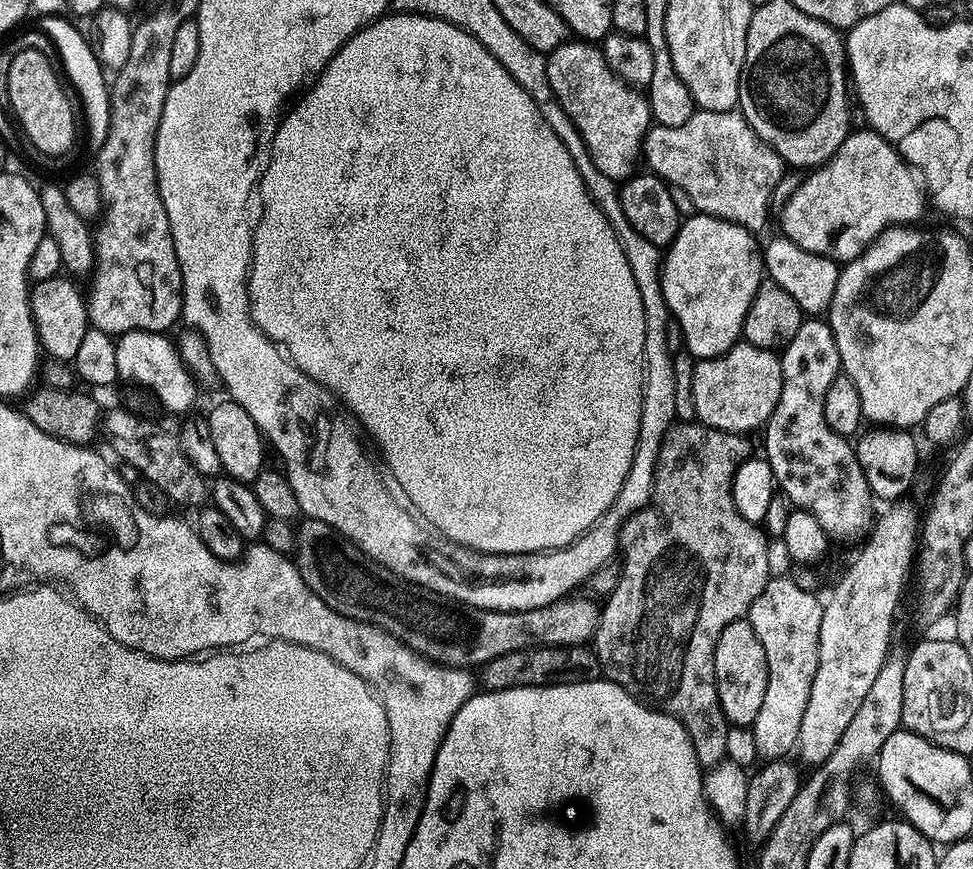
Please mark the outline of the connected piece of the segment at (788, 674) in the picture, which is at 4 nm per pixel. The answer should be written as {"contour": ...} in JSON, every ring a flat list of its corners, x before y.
{"contour":[[787,575,769,579,768,584,754,598,746,619,754,626,754,634,758,634,758,642,762,642,762,650,766,650,766,694,762,697,762,710,758,710,758,718,750,725,759,755,765,761,779,760,787,757,788,751,797,747,798,730,802,730,802,714,806,714,806,702,810,702,810,686,814,686,814,674,818,674,818,646,822,630,822,610,824,605,816,592,802,590]]}

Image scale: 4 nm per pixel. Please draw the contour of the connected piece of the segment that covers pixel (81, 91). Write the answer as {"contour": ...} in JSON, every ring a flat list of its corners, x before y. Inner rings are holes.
{"contour":[[59,15,43,16,39,19,38,26,54,42,55,48,63,60,63,65,66,66,66,72,70,74,71,81,74,82,75,89,82,98,82,116,83,119,86,118,88,138,92,149,98,150,105,144,106,138,109,136,110,118,112,117,110,84,108,77,106,78,107,73,98,62,85,33,81,29,79,31,64,18]]}

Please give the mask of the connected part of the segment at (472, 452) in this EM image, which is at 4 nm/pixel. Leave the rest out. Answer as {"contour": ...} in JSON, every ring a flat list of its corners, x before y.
{"contour":[[415,12,382,16,367,24,362,31,354,33,334,54,334,58,315,83,287,109,286,115,276,127,272,150,268,154,268,165,260,175,258,200,259,196,264,203,264,217,261,218,260,225,257,223,254,228,252,266,248,273,248,311,252,314,252,320,283,349,297,368,302,369,314,382,327,388,353,417,360,416,365,430,380,443,380,448,384,451,384,460,389,468,387,471,390,476,392,471,391,479,394,484,396,479,395,487,408,495,407,503,419,513,425,525,433,524,444,535,445,541,461,544,463,548,507,556,509,552,551,552,553,548,564,548,567,544,573,544,586,530,590,530,590,526,594,526,594,522,598,522,598,518,602,518,602,514,606,514,606,510,610,510,614,498,618,498,618,490,622,490,622,482,626,482,626,474,630,474,630,462,634,462,638,438,638,422,642,422,646,346,646,310,642,310,642,294,638,294,634,270,630,270,630,262,626,262,626,254,616,231,603,210,592,200,584,179,578,174,578,166,574,166,568,151,562,146,554,130,550,130,550,126,544,121,544,116,530,94,526,94,526,90,522,90,522,86,518,86,518,82,510,78,506,66,502,66,502,62,498,62,498,58,494,58,494,54,490,54,490,50,486,50,486,46,482,46,478,38,466,34,466,30,450,22,437,20,434,16,418,16]]}

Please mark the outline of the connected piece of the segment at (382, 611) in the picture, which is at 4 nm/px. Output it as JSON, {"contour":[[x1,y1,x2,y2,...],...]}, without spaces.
{"contour":[[307,518,298,524,294,563,306,586,339,616,373,624,425,661,433,660,428,662,445,664,448,668,479,666,499,656,514,654,514,650,584,646,593,639,600,621,601,605,583,600,580,594,521,612,469,608,459,600,408,583,394,574,394,570,371,560,354,541,326,526,326,522]]}

